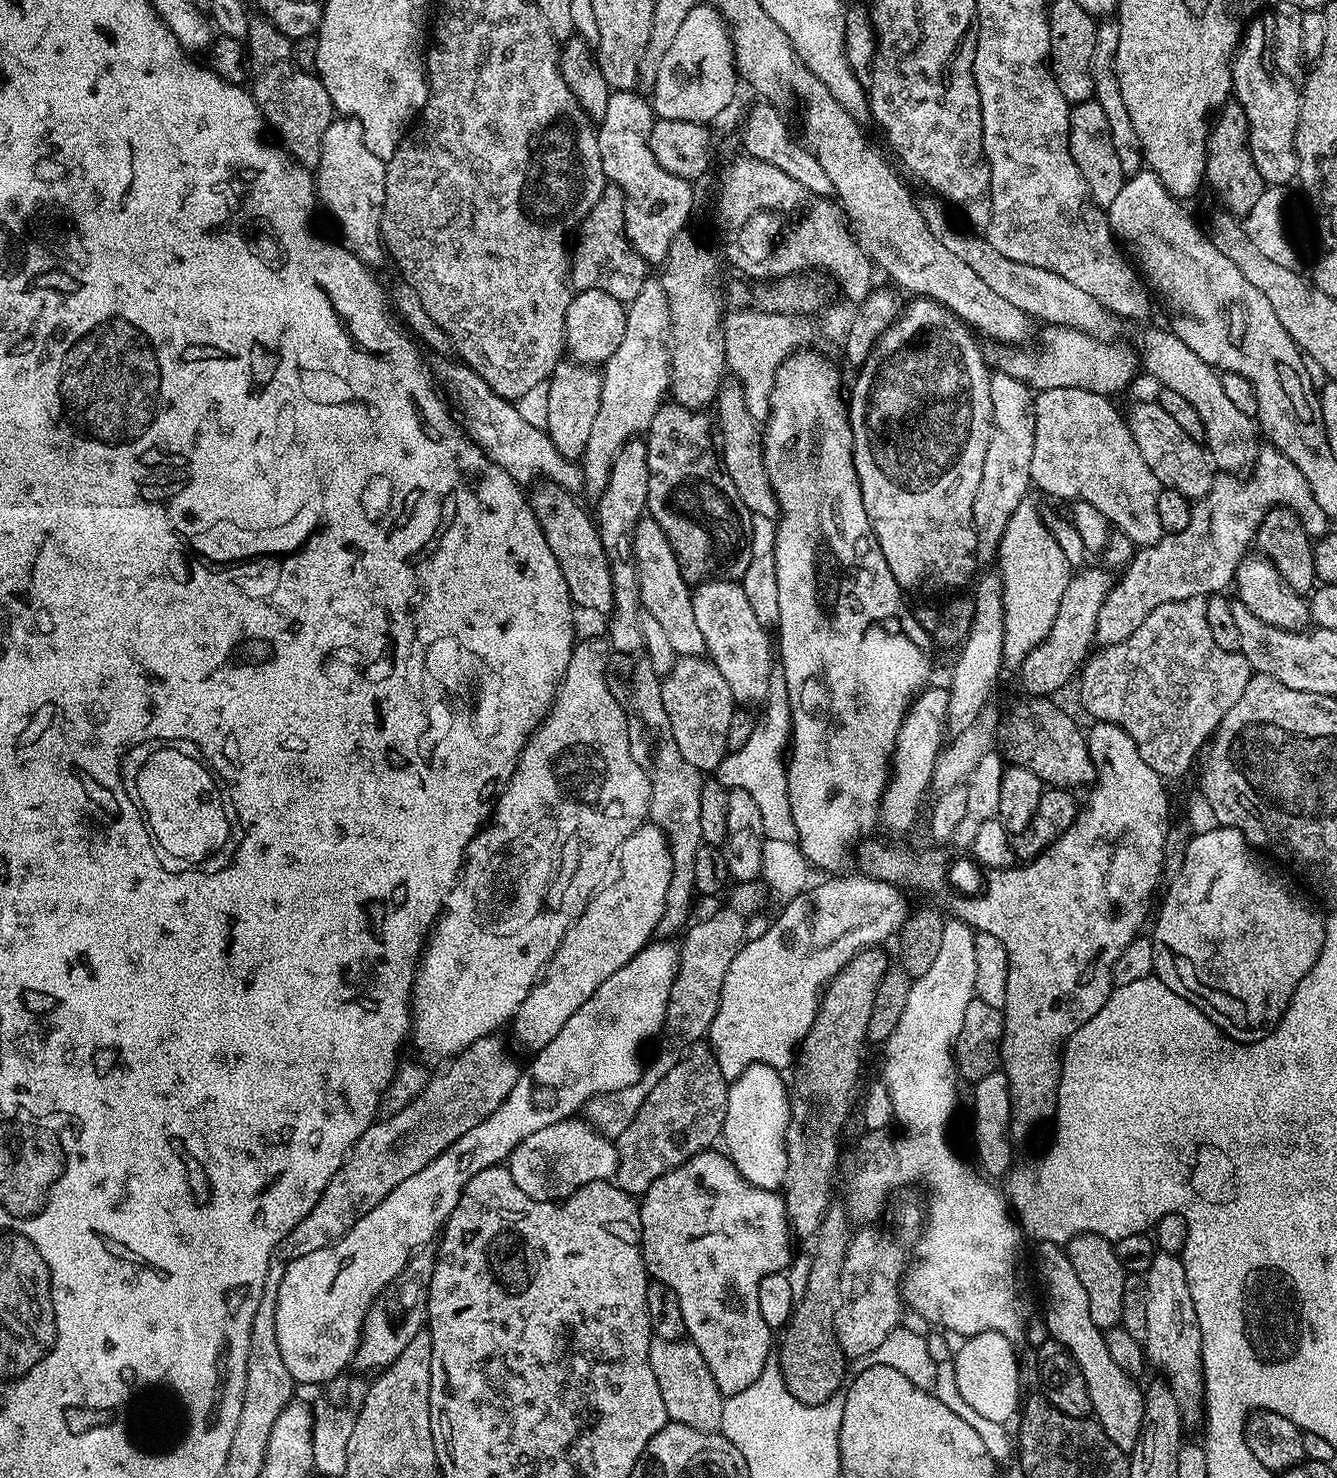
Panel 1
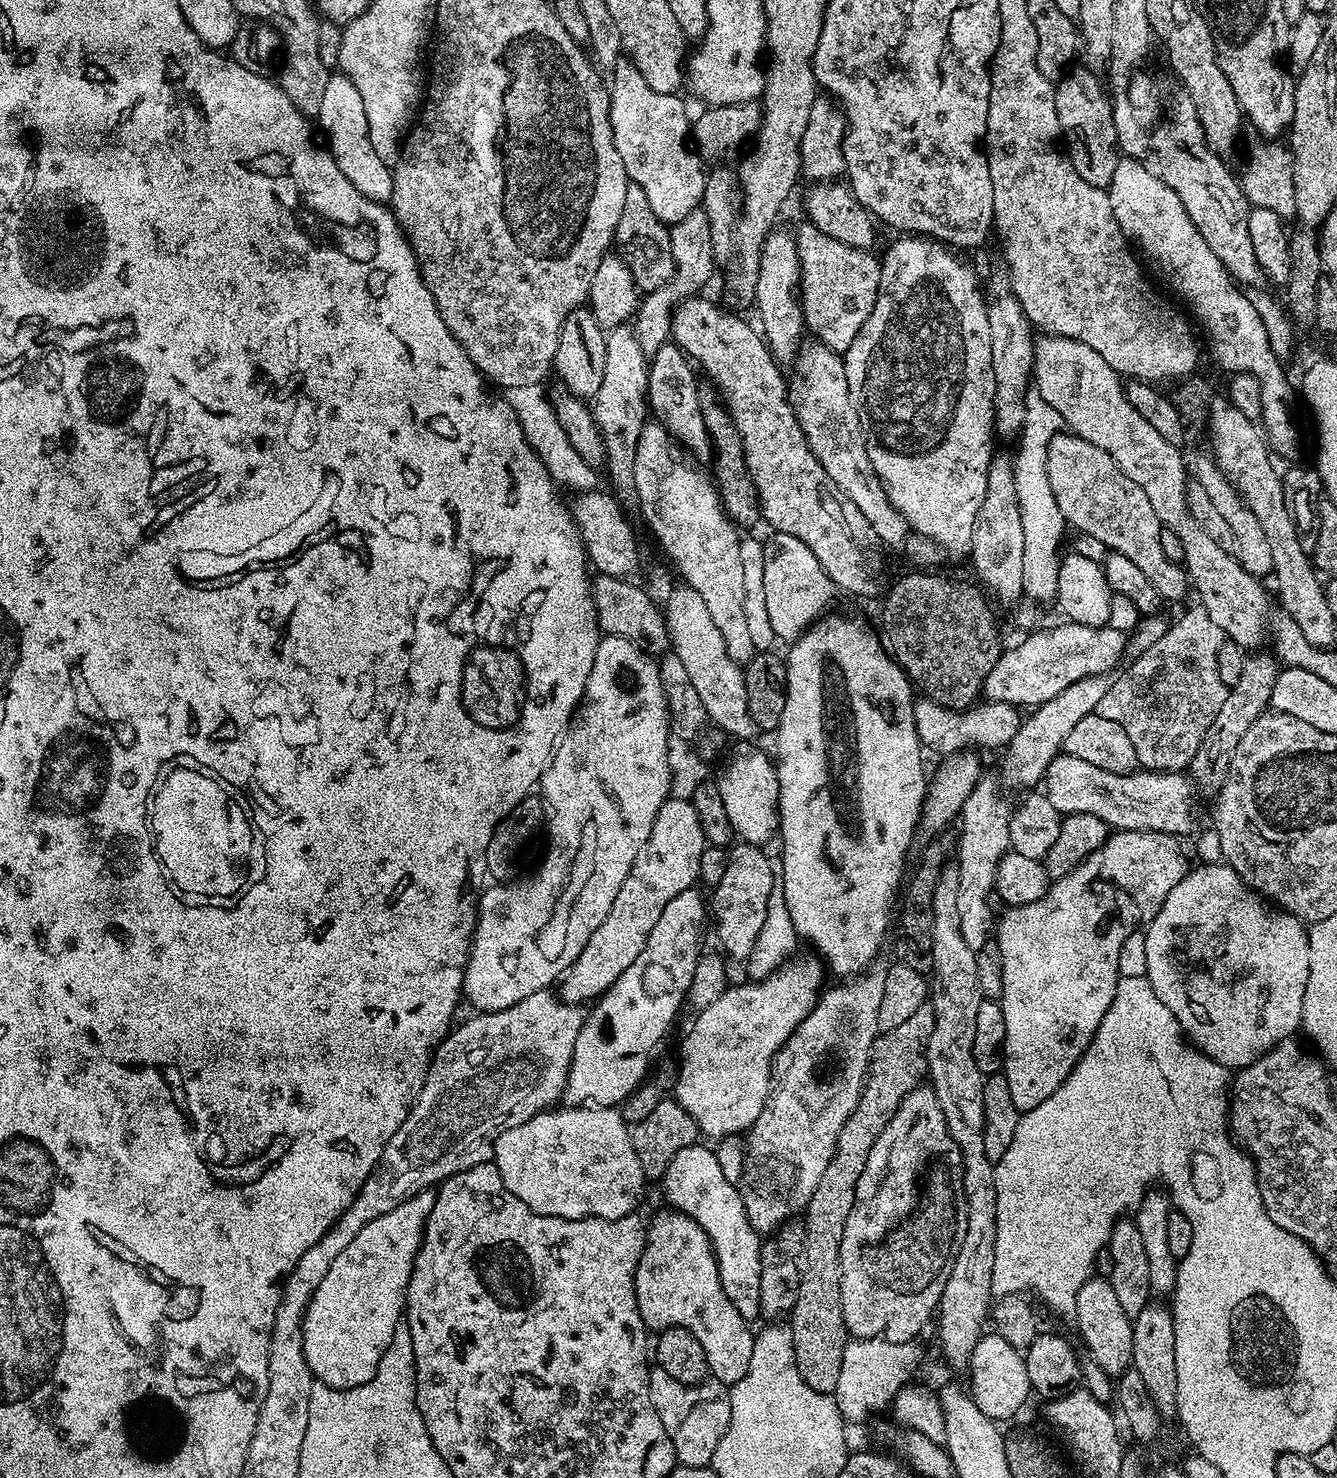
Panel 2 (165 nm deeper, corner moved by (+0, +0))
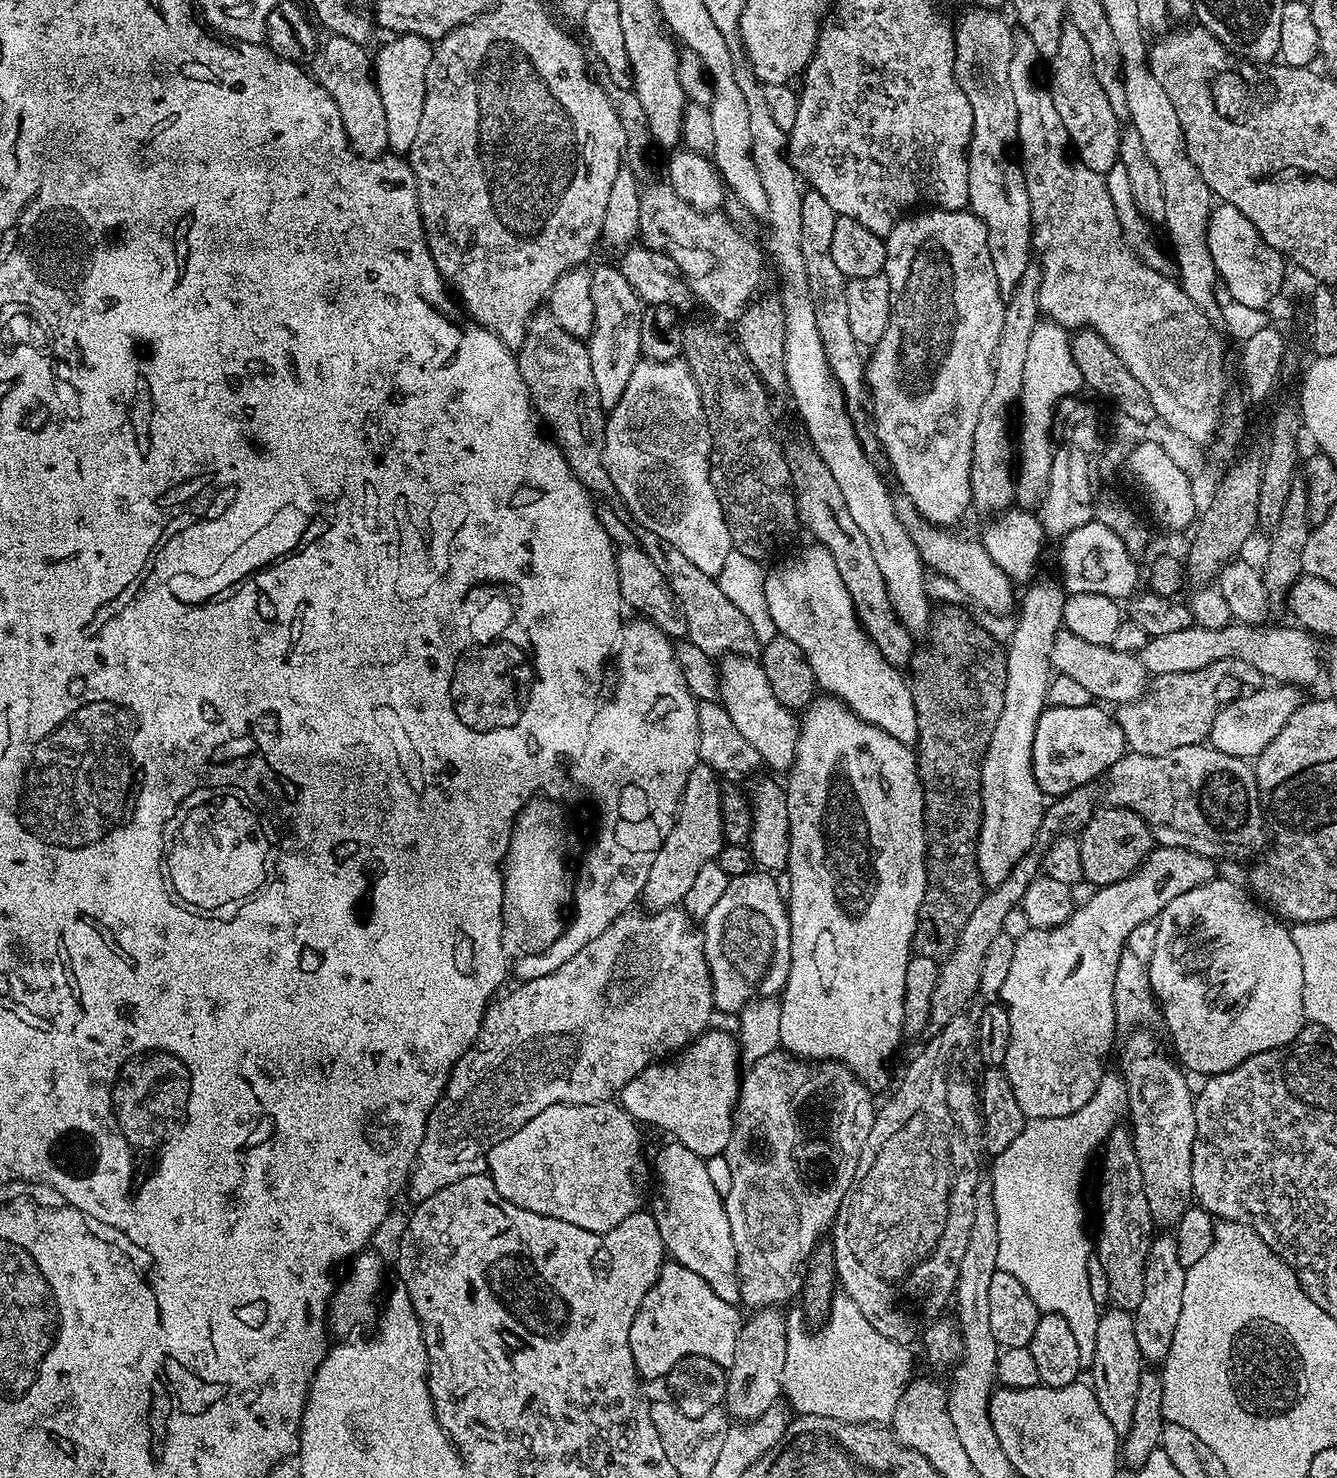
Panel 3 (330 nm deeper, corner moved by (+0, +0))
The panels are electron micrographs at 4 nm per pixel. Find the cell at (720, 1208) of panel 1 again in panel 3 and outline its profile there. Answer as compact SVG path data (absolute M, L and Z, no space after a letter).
M666 1262L650 1290L646 1290L646 1298L642 1298L642 1306L638 1306L638 1314L634 1314L634 1322L630 1326L630 1354L634 1354L634 1366L641 1381L656 1380L667 1377L668 1371L683 1356L701 1356L710 1358L722 1365L734 1362L734 1346L738 1346L738 1334L742 1323L741 1309L735 1304L722 1302L694 1270L686 1270L686 1266L675 1262Z

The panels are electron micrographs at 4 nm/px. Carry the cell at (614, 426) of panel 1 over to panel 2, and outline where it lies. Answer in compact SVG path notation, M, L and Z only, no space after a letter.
M697 210L686 214L682 222L671 225L670 254L674 260L674 274L658 290L647 293L639 301L634 317L634 331L642 350L651 354L658 346L669 343L672 334L672 315L674 311L689 297L695 297L700 287L712 276L712 268L717 267L714 250L710 246L710 222L706 222L706 214Z

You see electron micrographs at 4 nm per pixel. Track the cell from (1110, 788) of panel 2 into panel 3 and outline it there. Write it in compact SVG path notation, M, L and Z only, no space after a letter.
M1211 743L1178 746L1178 750L1170 750L1170 754L1161 756L1129 751L1108 769L1107 780L1107 803L1118 808L1128 808L1142 817L1151 828L1153 841L1157 845L1185 848L1187 852L1202 854L1213 862L1244 862L1247 861L1247 856L1255 857L1265 847L1266 821L1253 765L1242 758L1222 754L1222 750L1212 747Z

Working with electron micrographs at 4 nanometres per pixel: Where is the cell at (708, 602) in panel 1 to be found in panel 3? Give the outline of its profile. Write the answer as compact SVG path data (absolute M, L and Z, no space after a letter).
M641 359L634 374L630 374L630 382L626 382L622 398L607 413L604 421L606 470L614 482L618 500L628 507L627 515L633 521L636 519L639 527L658 534L668 547L686 554L702 574L719 577L726 566L726 558L734 549L710 478L708 459L711 453L712 435L702 406L702 394L698 394L698 382L694 382L688 365L683 359L670 362Z

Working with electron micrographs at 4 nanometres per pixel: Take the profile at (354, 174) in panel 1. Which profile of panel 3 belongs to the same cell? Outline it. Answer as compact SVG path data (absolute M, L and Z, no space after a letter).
M329 35L327 39L328 41L325 44L323 41L319 45L314 61L314 67L316 67L314 78L326 90L326 94L330 94L334 98L334 102L338 106L338 114L342 118L342 126L346 130L348 147L354 149L360 156L369 158L385 155L389 151L388 131L386 130L386 109L382 107L382 98L378 94L374 64L370 59L370 52L369 56L367 52L369 49L350 38Z

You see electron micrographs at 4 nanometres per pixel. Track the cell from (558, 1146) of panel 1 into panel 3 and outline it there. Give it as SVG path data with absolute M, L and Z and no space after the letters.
M616 1102L546 1106L542 1114L534 1114L526 1126L509 1132L489 1150L486 1172L498 1194L522 1210L534 1210L534 1214L558 1218L591 1232L614 1230L618 1222L645 1207L644 1195L650 1192L650 1164L644 1161L639 1130L637 1121Z

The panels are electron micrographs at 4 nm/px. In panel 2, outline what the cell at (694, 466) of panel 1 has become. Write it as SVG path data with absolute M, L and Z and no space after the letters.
M669 342L658 346L658 350L651 353L647 361L648 407L651 415L689 457L697 456L698 459L708 462L712 459L712 439L706 430L702 406L698 402L698 377L692 373L691 367L693 368L693 365L687 353L676 343Z

